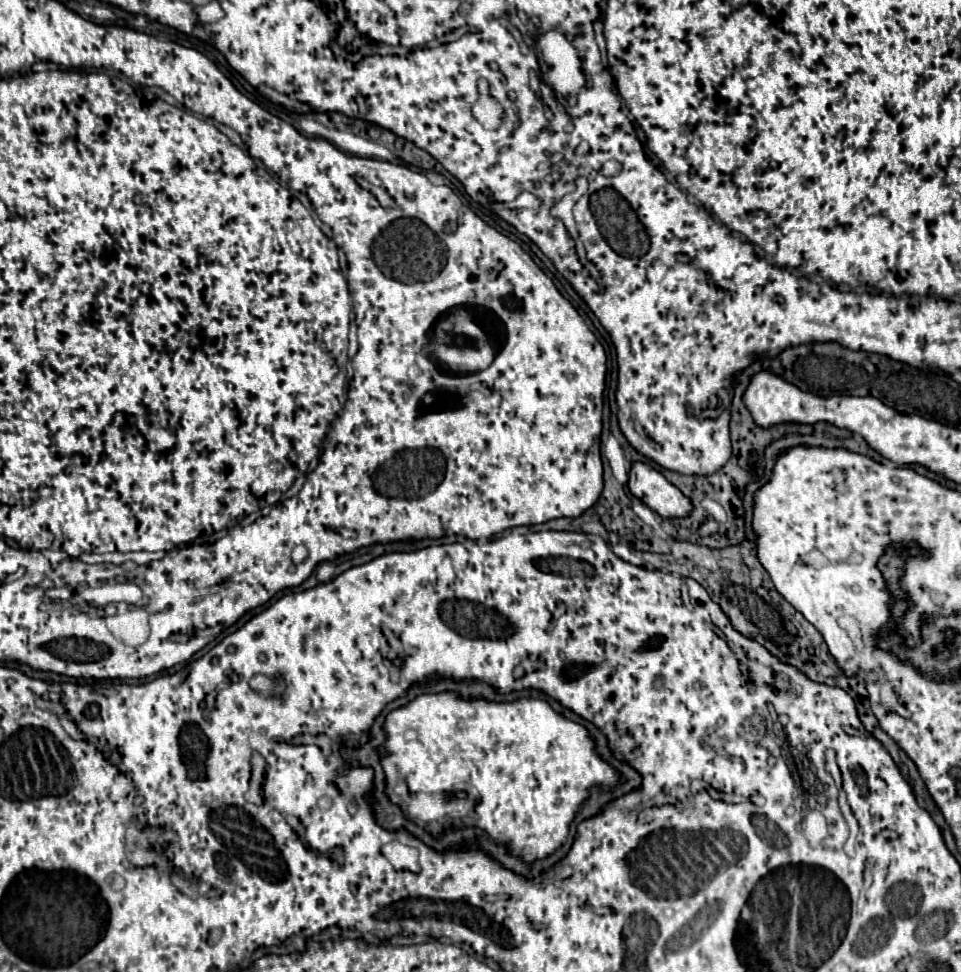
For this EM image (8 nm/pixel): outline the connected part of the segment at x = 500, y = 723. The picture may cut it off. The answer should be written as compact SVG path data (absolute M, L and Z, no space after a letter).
M452 693L420 695L414 701L410 701L406 707L400 707L400 709L392 711L386 717L384 729L388 733L388 741L386 741L386 747L384 747L388 751L388 755L382 759L382 767L384 767L386 777L388 777L388 789L386 789L386 793L390 793L390 789L395 786L399 777L406 783L409 793L413 792L416 795L419 793L432 795L441 791L450 791L458 783L470 783L478 791L478 795L480 795L480 801L476 803L476 807L478 807L478 822L475 826L486 829L494 841L506 843L510 847L510 851L514 855L520 855L526 863L532 863L532 861L536 861L540 857L546 857L546 855L554 853L566 841L566 837L568 837L568 823L574 819L580 803L588 797L588 789L592 785L602 785L606 789L614 789L616 783L620 781L620 777L616 775L616 771L610 765L606 765L594 753L594 741L588 737L588 731L582 725L578 725L574 721L568 721L562 715L558 715L542 699L520 699L520 701L514 701L514 703L492 703L492 701L486 701L486 699L464 701L464 699L460 699L460 697L452 695Z

